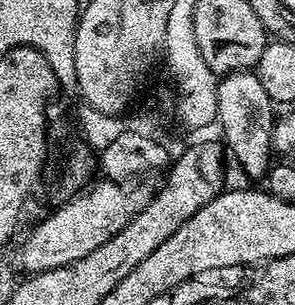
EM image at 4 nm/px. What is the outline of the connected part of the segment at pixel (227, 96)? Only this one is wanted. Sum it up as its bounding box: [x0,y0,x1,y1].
[215,70,277,180]

